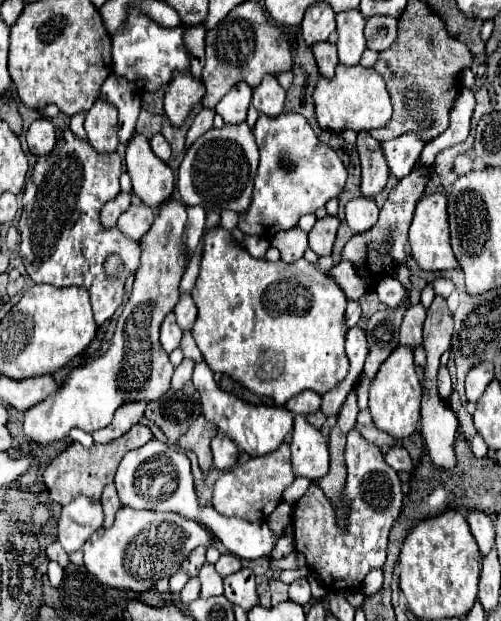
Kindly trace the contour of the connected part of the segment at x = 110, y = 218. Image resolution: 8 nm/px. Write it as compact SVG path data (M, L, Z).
M119 192L119 196L115 196L107 206L103 206L101 222L105 224L105 228L117 226L117 218L129 208L129 204L131 204L131 194L129 192Z

